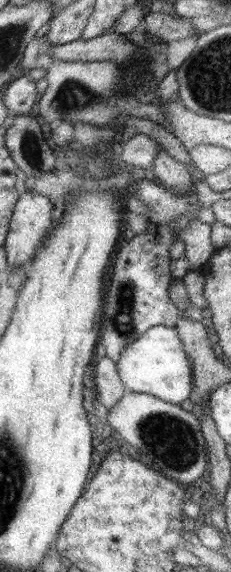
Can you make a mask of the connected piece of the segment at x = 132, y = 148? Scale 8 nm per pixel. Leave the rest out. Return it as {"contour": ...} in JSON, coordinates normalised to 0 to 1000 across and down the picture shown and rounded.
{"contour":[[[602,233],[563,240],[545,248],[515,247],[511,250],[515,264],[524,260],[524,281],[584,295],[636,297],[654,295],[684,255],[671,245]]]}

